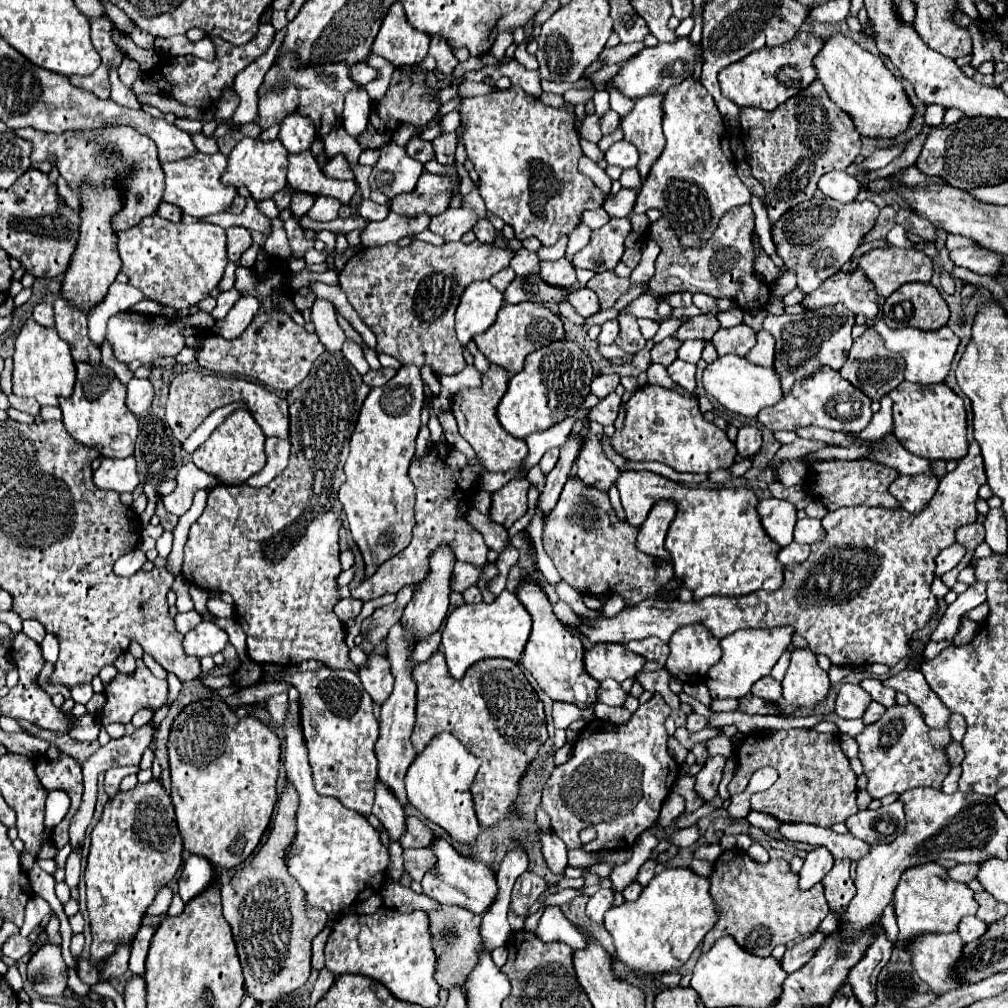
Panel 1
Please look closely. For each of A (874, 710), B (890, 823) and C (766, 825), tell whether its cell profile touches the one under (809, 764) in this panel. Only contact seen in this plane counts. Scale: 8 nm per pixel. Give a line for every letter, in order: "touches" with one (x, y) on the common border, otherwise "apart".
A: apart
B: touches (852, 815)
C: touches (767, 814)

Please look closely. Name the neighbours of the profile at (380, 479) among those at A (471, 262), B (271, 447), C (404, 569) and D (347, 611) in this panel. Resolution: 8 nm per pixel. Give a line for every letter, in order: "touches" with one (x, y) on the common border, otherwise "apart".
A: touches (412, 364)
B: apart
C: touches (414, 518)
D: apart

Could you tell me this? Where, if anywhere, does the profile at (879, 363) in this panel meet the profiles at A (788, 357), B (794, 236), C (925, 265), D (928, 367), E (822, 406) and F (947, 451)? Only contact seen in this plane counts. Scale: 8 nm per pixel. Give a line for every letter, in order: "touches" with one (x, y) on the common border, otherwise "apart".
A: touches (847, 356)
B: apart
C: apart
D: touches (891, 350)
E: touches (855, 386)
F: touches (897, 386)

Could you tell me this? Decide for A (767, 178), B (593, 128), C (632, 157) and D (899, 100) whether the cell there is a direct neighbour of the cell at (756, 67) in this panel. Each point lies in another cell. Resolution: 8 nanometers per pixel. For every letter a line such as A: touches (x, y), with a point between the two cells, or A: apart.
A: touches (783, 102)
B: apart
C: apart
D: touches (814, 59)

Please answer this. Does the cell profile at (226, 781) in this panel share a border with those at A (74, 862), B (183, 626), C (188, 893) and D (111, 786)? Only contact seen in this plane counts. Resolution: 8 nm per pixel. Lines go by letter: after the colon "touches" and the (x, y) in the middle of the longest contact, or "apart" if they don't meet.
A: apart
B: apart
C: touches (204, 858)
D: apart

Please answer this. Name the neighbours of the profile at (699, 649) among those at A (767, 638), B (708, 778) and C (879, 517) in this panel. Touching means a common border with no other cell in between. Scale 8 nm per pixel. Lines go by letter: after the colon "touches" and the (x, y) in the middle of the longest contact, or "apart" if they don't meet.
A: touches (715, 662)
B: apart
C: touches (694, 623)

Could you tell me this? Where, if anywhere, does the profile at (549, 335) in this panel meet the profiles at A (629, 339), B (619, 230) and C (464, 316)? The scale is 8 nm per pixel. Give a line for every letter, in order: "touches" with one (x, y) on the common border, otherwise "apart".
A: apart
B: apart
C: touches (491, 324)

